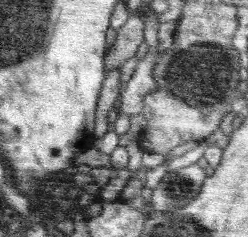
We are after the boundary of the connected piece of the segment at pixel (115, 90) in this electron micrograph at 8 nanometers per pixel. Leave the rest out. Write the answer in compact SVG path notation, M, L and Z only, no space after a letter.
M120 68L110 69L106 72L106 80L98 98L96 108L96 138L103 138L108 131L108 113L117 106L123 85L120 83Z

